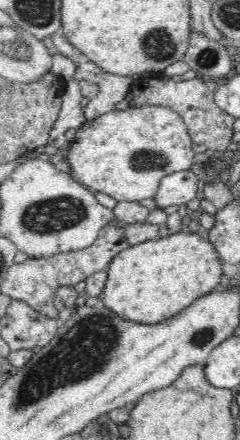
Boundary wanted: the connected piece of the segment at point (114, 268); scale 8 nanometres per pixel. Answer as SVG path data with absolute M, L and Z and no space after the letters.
M179 231L138 242L115 254L109 263L109 281L103 291L103 303L123 321L154 325L175 317L195 297L209 293L221 277L223 264L215 246L199 234Z

